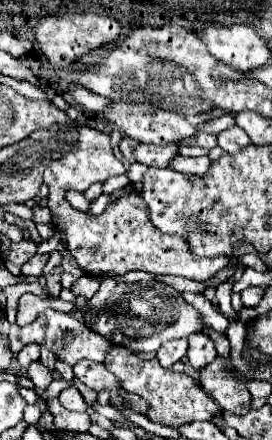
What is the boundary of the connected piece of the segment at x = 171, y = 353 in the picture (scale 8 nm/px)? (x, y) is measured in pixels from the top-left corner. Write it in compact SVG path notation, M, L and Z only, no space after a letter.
M170 340L166 344L160 346L160 350L156 352L156 358L160 360L160 364L164 368L170 368L174 362L178 362L180 358L186 356L186 350L188 350L188 340Z

